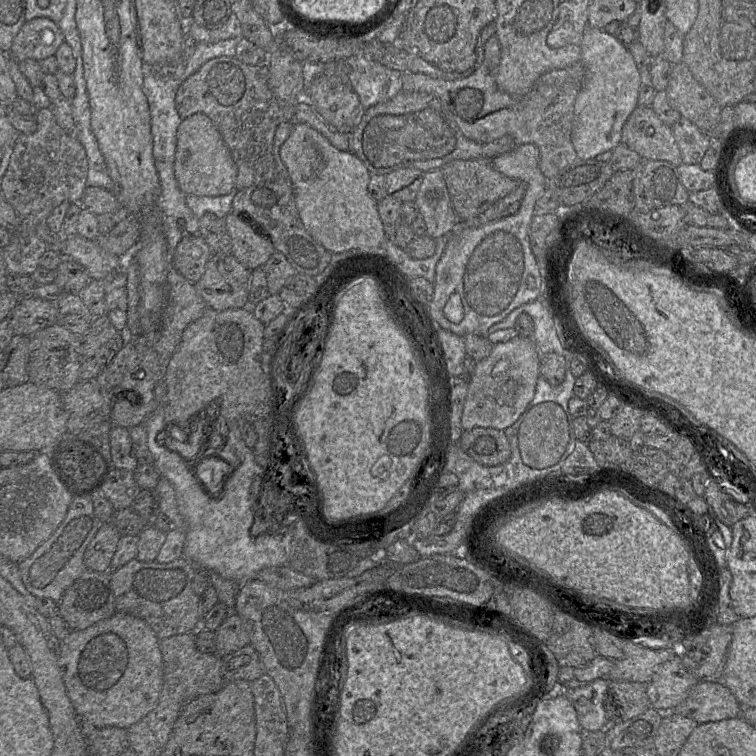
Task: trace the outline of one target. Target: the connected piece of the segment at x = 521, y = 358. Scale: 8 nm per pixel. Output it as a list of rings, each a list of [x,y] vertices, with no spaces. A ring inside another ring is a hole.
[[[516,336],[507,342],[493,344],[489,356],[476,362],[475,369],[470,378],[461,416],[461,425],[464,431],[475,427],[491,427],[505,430],[514,424],[534,397],[536,383],[540,376],[540,366],[541,353],[536,347],[533,338]]]

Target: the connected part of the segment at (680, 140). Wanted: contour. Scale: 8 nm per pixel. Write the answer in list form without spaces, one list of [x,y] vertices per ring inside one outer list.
[[[681,117],[671,129],[681,152],[682,163],[699,164],[712,143],[711,134],[703,132],[684,117]]]

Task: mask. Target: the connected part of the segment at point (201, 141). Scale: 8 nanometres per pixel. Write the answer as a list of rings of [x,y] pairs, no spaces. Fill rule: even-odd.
[[[203,113],[183,119],[177,129],[174,175],[186,195],[222,196],[236,186],[237,165],[220,132]]]

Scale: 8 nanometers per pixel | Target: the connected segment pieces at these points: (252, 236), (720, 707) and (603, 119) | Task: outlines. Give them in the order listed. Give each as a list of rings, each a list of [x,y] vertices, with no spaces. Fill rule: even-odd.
[[[230,212],[224,219],[232,241],[231,254],[249,270],[262,267],[275,252],[270,238],[257,235],[240,215]]]
[[[699,681],[672,712],[701,724],[740,717],[742,707],[721,682]]]
[[[557,20],[547,36],[550,48],[561,48],[578,44],[581,48],[581,63],[585,69],[582,88],[574,104],[573,130],[571,141],[579,159],[594,159],[597,155],[613,150],[621,143],[622,128],[631,113],[638,106],[640,90],[639,69],[628,47],[623,46],[615,37],[603,29],[587,27],[584,33],[577,33],[569,20]]]

